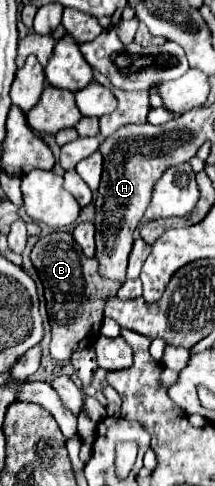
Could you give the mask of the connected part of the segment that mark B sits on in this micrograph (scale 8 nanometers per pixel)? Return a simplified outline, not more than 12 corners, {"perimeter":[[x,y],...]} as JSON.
{"perimeter":[[66,231],[32,249],[46,287],[50,353],[70,361],[100,337],[120,281]]}

